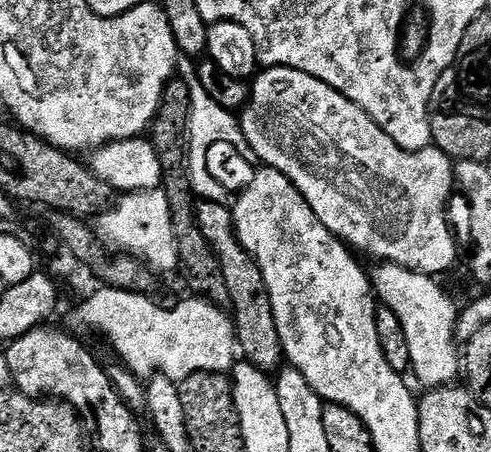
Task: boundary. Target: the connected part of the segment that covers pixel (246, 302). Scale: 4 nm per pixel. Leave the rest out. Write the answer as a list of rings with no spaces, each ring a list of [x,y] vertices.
[[[199,198],[195,202],[195,215],[205,240],[219,257],[221,272],[225,272],[225,285],[229,288],[230,313],[235,324],[235,340],[248,363],[264,372],[275,372],[284,365],[281,336],[277,336],[277,320],[273,320],[273,304],[269,300],[269,288],[265,288],[265,276],[261,268],[241,244],[235,231],[235,215],[230,205]]]

